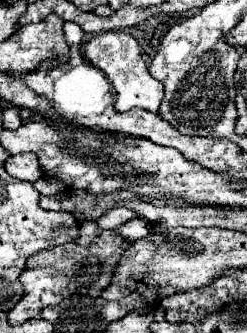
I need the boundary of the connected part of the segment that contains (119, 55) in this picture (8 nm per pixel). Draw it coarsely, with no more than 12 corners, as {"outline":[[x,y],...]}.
{"outline":[[99,33],[83,55],[117,91],[117,111],[157,113],[163,87],[133,35]]}

